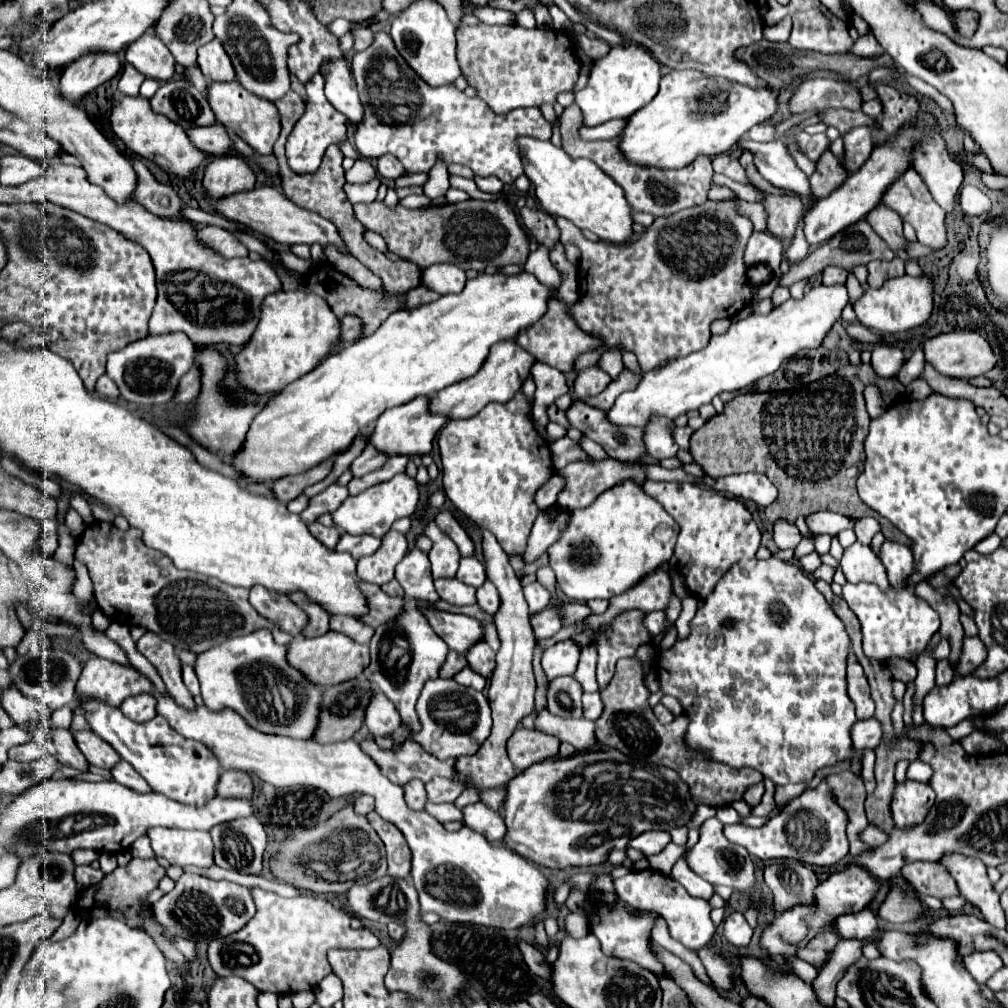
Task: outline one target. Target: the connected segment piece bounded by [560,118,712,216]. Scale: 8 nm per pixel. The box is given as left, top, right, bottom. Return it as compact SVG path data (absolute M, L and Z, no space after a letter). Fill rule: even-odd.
M572 120L570 124L562 124L560 132L562 132L562 148L568 156L574 158L588 158L592 160L596 166L600 166L608 176L612 176L616 180L616 184L620 184L626 192L626 200L630 204L632 210L636 212L646 212L652 216L670 216L678 210L690 208L690 206L698 206L706 202L706 194L708 188L712 184L712 164L708 156L698 156L694 158L694 162L682 170L660 170L660 168L642 168L636 164L630 164L622 152L618 150L618 142L620 136L614 140L594 140L594 142L586 142L578 136L578 126L580 120Z

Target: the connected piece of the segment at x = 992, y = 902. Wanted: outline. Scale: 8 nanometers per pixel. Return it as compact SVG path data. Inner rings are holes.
M962 854L946 856L942 864L954 876L962 896L980 910L982 918L996 928L1004 928L1006 920L1000 906L1000 894L994 890L994 884L986 874L986 864L978 858L966 858Z

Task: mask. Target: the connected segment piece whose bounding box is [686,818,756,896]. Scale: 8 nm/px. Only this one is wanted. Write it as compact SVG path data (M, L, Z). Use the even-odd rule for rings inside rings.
M710 818L704 822L704 826L700 826L700 840L698 844L688 852L686 856L690 868L702 876L706 882L710 884L718 884L718 886L728 886L732 890L744 892L748 896L752 896L754 888L756 888L756 876L754 876L754 864L750 854L746 852L746 848L732 844L724 838L722 834L722 824L716 818Z

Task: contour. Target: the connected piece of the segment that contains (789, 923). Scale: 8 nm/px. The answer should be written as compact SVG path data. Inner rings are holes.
M848 866L840 872L834 872L816 886L812 904L796 904L794 908L776 916L774 922L762 930L760 946L768 952L768 958L796 956L798 948L804 948L816 934L822 934L828 926L832 926L838 920L838 916L860 912L864 906L868 906L876 892L878 880L858 866Z

